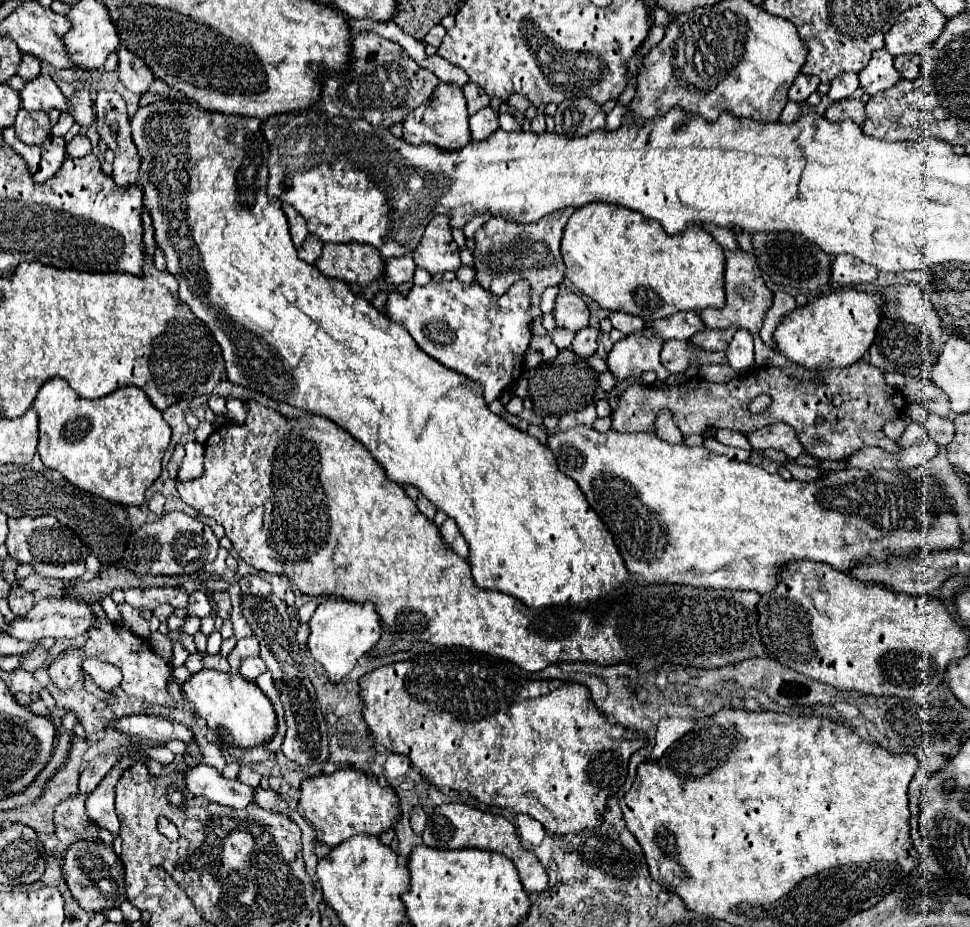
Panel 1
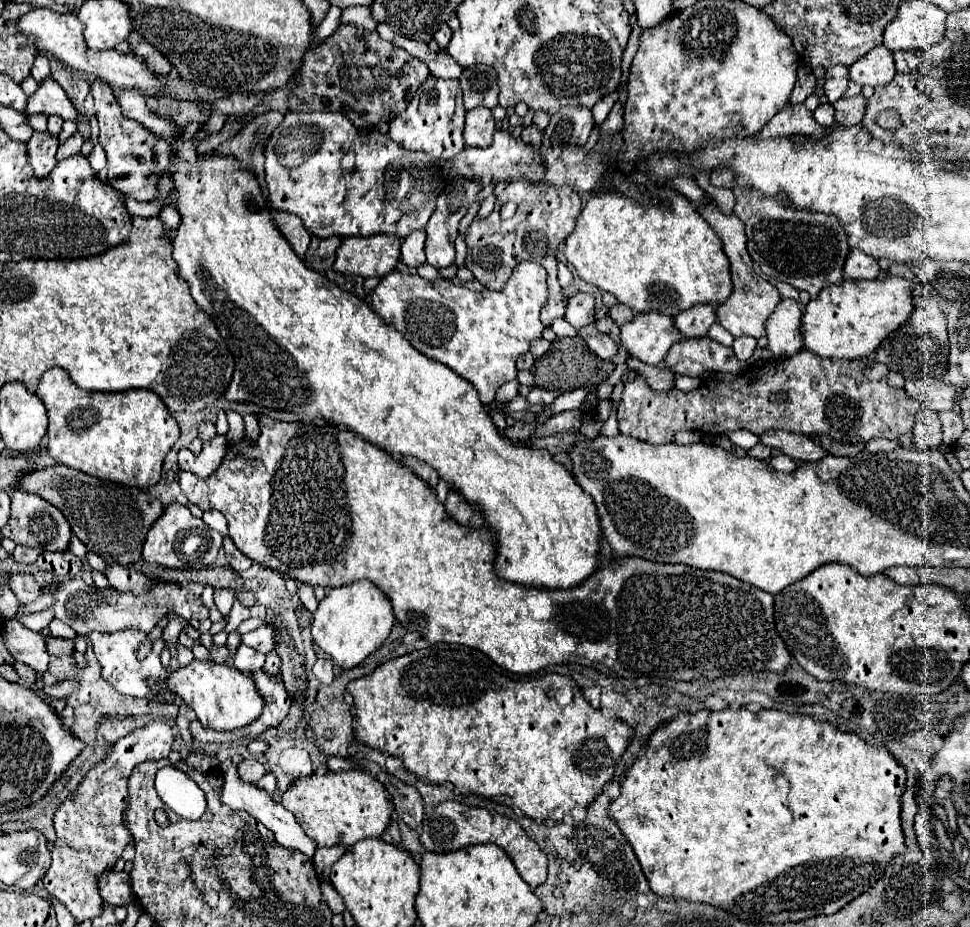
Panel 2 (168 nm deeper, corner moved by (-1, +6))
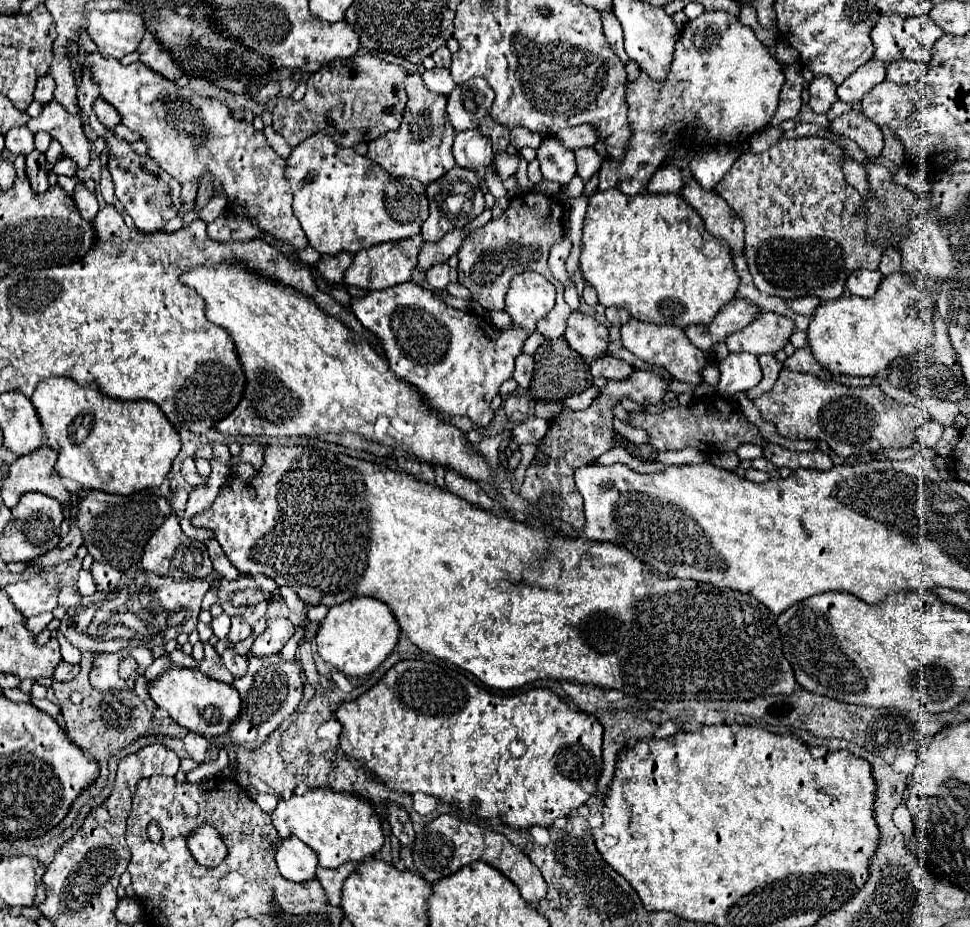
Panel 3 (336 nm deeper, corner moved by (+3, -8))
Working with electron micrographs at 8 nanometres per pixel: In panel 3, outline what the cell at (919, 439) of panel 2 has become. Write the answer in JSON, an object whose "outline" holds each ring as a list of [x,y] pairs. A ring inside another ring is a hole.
{"outline":[[[927,421],[927,423],[923,423],[923,425],[919,425],[917,429],[915,429],[915,437],[917,437],[917,441],[919,443],[923,443],[923,445],[927,445],[927,447],[935,447],[935,443],[941,439],[941,435],[943,435],[943,425],[939,425],[939,423],[935,423],[935,421]]]}

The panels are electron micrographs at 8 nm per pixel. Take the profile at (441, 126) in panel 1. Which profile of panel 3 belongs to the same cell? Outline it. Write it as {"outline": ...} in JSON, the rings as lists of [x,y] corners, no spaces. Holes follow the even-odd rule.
{"outline":[[[419,73],[407,75],[405,91],[409,101],[407,101],[405,115],[399,129],[369,141],[367,157],[377,165],[381,165],[385,171],[389,171],[393,177],[415,177],[423,185],[429,185],[455,167],[455,159],[451,153],[455,129],[449,123],[445,113],[447,97],[429,91]]]}

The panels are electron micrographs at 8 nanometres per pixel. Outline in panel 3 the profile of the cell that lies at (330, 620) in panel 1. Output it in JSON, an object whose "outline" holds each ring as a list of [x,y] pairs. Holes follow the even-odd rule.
{"outline":[[[357,597],[329,609],[315,641],[325,663],[337,667],[347,677],[361,677],[375,671],[389,657],[399,641],[399,633],[399,623],[387,603],[373,597]]]}

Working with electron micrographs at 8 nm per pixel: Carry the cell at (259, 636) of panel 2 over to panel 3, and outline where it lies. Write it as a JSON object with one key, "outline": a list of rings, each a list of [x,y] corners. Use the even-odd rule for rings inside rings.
{"outline":[[[287,617],[269,619],[265,633],[255,639],[251,651],[255,655],[259,655],[259,657],[279,653],[283,649],[283,645],[289,641],[289,637],[293,635],[293,631],[295,631],[295,627]]]}

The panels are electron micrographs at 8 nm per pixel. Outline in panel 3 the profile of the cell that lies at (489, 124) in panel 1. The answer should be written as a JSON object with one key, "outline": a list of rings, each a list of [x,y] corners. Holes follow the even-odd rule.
{"outline":[[[477,129],[461,131],[455,135],[453,157],[457,165],[465,169],[477,171],[479,167],[487,167],[493,161],[493,149],[489,137],[483,137]]]}

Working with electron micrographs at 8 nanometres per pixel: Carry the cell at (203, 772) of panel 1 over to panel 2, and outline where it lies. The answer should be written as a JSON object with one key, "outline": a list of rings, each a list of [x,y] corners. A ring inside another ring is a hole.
{"outline":[[[231,765],[231,767],[227,769],[227,775],[225,775],[225,779],[223,779],[223,787],[221,787],[219,799],[221,799],[221,803],[229,805],[231,809],[247,811],[247,813],[253,815],[257,821],[265,823],[265,825],[275,833],[275,841],[277,841],[279,845],[285,845],[285,847],[289,847],[289,849],[297,849],[297,851],[305,853],[307,857],[313,857],[313,851],[315,851],[317,845],[315,845],[313,839],[309,839],[309,837],[305,835],[305,831],[301,829],[301,825],[297,823],[297,819],[293,817],[293,813],[289,813],[281,803],[273,801],[271,795],[269,795],[265,789],[261,789],[261,787],[257,787],[257,785],[253,785],[253,783],[243,781],[243,779],[239,777],[235,765]]]}

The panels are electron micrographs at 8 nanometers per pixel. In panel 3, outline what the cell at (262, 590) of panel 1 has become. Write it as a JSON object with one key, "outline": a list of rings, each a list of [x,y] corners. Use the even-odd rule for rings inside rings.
{"outline":[[[239,615],[231,617],[231,629],[229,629],[229,635],[227,635],[229,645],[235,645],[235,643],[243,641],[243,639],[246,639],[251,633],[252,628],[248,623],[245,623],[243,617],[239,617]]]}

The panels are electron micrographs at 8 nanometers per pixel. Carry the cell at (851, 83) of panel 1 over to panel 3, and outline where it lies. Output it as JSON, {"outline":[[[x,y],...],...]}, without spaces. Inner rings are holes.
{"outline":[[[827,75],[813,77],[813,81],[809,83],[809,107],[815,113],[827,113],[829,107],[837,101],[835,91],[837,85]]]}

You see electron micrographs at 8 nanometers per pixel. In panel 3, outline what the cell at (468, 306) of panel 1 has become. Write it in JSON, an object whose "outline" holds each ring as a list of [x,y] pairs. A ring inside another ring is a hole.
{"outline":[[[531,271],[515,275],[505,303],[505,311],[513,317],[513,329],[505,331],[497,331],[497,327],[489,323],[473,327],[471,313],[453,309],[451,305],[435,297],[429,289],[415,285],[413,281],[393,285],[383,291],[371,291],[365,297],[353,297],[351,311],[361,321],[361,325],[377,337],[391,371],[413,389],[417,389],[427,407],[445,417],[469,417],[477,425],[489,425],[493,419],[493,409],[489,407],[489,403],[499,393],[501,383],[513,375],[513,361],[521,353],[525,339],[535,331],[535,323],[555,307],[555,285],[543,275]]]}

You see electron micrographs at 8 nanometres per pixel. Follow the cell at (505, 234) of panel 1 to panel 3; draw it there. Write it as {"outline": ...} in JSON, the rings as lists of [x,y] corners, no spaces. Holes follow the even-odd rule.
{"outline":[[[519,193],[509,201],[509,209],[499,217],[491,219],[485,227],[473,231],[473,235],[459,249],[459,283],[471,291],[471,299],[477,301],[487,311],[503,311],[505,295],[509,289],[509,281],[515,273],[535,271],[545,275],[554,283],[557,291],[557,303],[543,319],[537,321],[537,333],[547,339],[559,339],[565,333],[567,317],[571,315],[569,305],[563,299],[563,285],[554,280],[547,259],[549,251],[555,243],[561,241],[563,235],[563,217],[565,207],[557,199],[541,193]]]}

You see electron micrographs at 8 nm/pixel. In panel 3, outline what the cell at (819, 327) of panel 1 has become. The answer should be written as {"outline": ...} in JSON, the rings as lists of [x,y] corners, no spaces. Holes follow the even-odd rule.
{"outline":[[[891,273],[887,275],[875,297],[855,297],[843,295],[833,301],[823,301],[815,311],[809,323],[809,347],[815,359],[829,371],[845,373],[845,375],[879,375],[889,369],[889,363],[901,355],[909,355],[913,351],[923,351],[925,347],[933,345],[933,317],[935,317],[935,303],[929,297],[927,289],[917,285],[905,273]]]}

